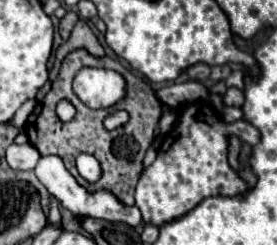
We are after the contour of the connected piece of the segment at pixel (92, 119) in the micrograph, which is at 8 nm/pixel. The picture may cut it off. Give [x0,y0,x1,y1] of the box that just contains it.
[25,49,163,205]

